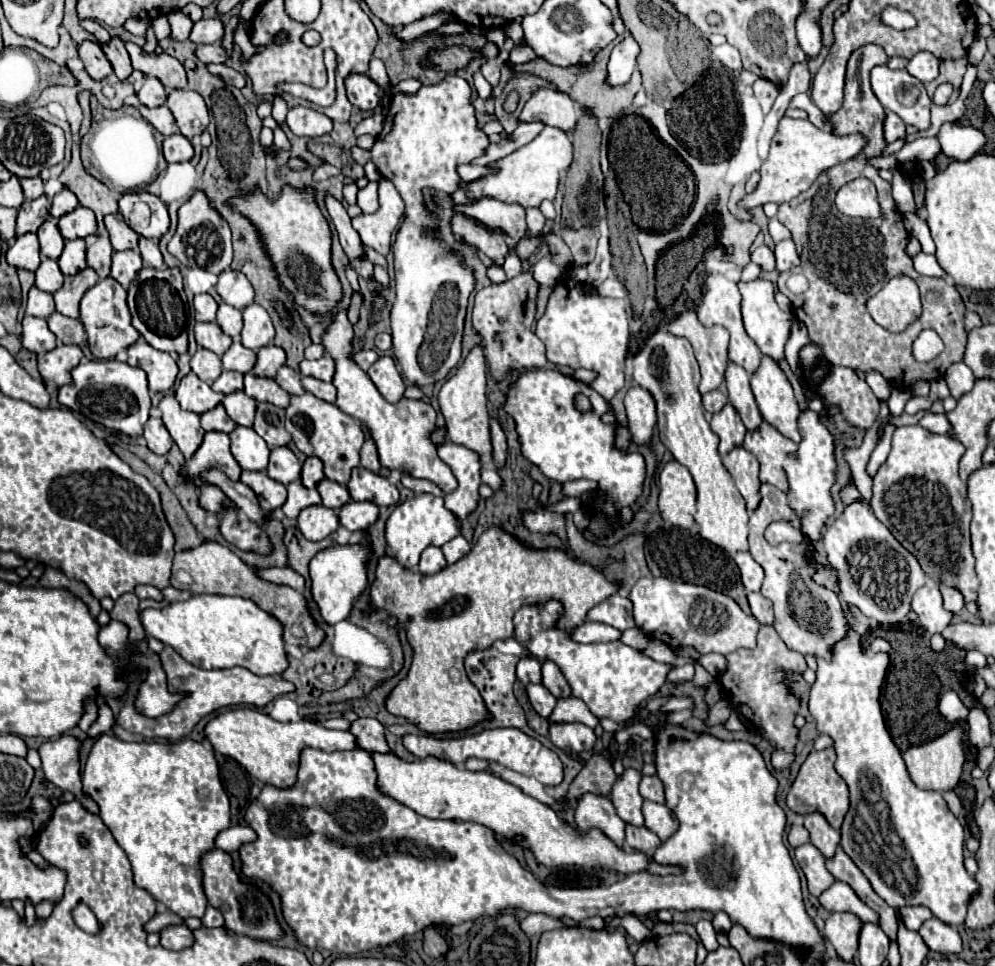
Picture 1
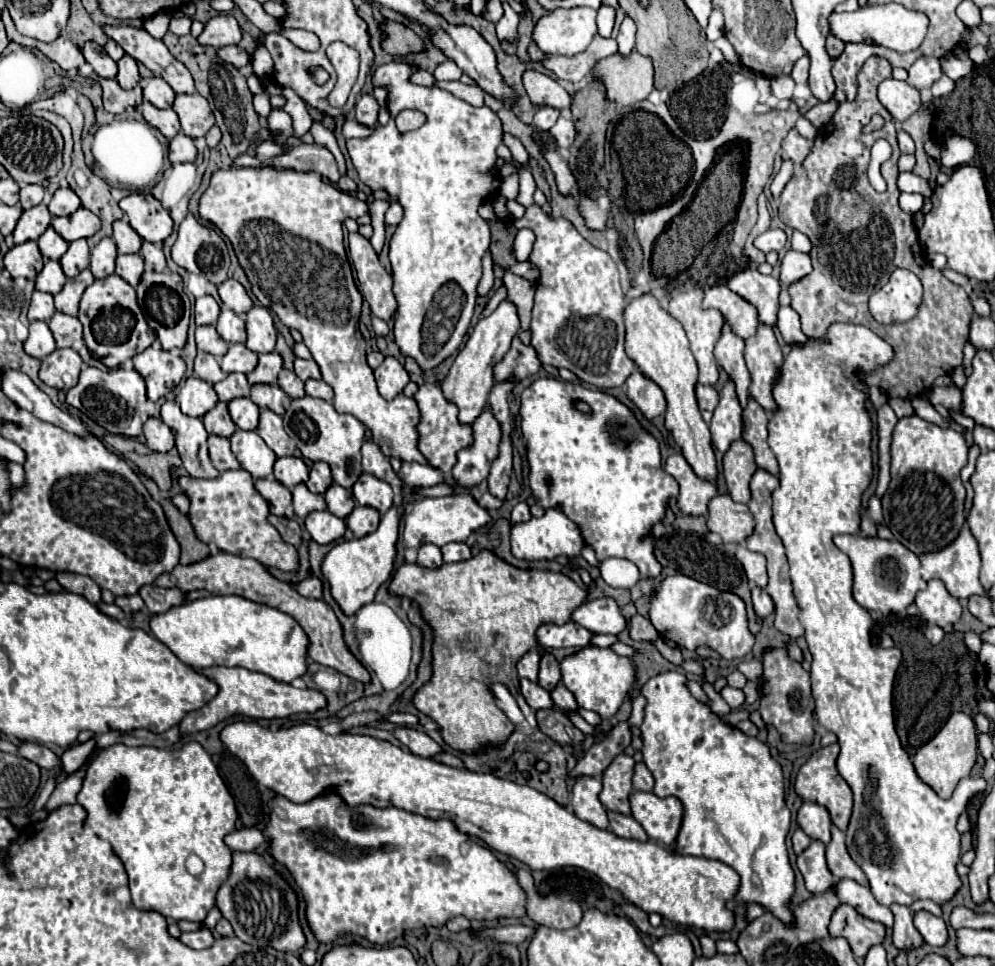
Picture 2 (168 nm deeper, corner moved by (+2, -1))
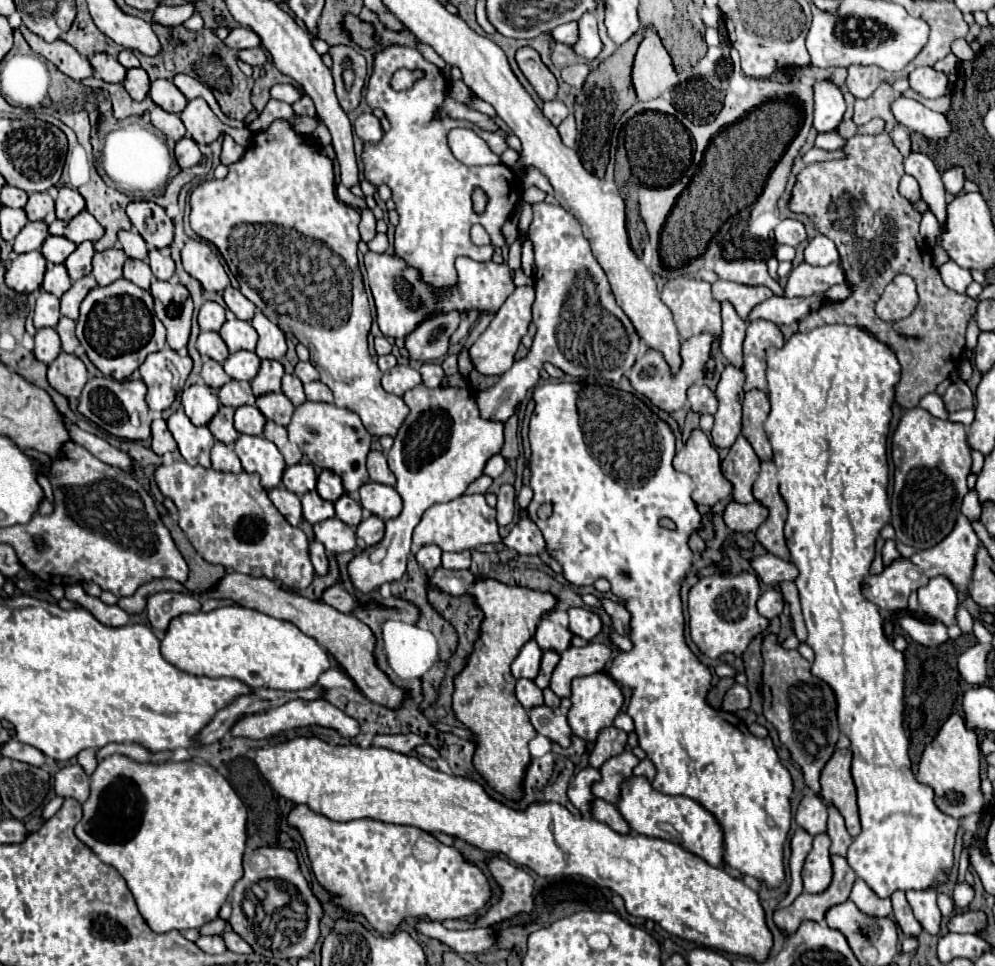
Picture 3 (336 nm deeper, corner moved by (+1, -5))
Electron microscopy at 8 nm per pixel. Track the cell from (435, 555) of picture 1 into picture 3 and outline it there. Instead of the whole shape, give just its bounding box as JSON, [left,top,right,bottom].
[416,545,442,571]

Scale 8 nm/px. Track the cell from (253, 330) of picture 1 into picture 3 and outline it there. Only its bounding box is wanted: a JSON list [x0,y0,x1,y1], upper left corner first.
[252,311,286,359]

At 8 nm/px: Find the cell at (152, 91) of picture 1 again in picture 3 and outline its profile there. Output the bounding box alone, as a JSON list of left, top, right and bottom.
[148,79,188,113]

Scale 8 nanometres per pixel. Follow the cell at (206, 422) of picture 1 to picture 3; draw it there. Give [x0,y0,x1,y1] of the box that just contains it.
[208,407,240,443]

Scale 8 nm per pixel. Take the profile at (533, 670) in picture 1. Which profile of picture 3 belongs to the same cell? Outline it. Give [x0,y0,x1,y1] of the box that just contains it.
[512,641,542,679]

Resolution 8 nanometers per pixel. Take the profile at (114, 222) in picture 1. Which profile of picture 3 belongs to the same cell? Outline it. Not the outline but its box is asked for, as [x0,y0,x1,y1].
[118,229,148,261]

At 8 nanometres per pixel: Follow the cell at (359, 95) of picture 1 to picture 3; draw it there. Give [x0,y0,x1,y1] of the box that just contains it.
[354,113,382,143]

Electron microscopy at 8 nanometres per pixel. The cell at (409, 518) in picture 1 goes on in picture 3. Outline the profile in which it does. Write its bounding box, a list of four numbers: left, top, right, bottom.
[412,495,498,551]

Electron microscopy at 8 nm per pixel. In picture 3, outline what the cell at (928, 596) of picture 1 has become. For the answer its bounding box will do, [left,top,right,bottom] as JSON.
[918,577,958,625]

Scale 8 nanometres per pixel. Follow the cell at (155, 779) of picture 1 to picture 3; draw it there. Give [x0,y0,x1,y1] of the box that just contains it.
[74,755,246,931]

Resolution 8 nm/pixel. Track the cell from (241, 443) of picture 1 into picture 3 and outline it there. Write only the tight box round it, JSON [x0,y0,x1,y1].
[234,435,286,489]

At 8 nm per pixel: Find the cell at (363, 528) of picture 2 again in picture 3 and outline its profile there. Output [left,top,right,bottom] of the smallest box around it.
[356,515,384,545]

